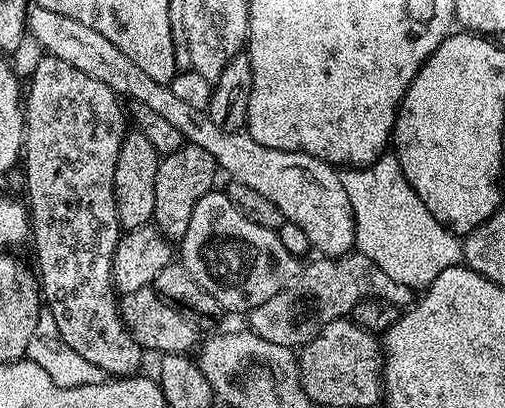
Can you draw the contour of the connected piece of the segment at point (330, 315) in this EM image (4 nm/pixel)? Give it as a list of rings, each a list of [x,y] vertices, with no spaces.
[[[352,251],[344,257],[320,256],[312,265],[304,264],[301,272],[273,299],[265,299],[261,307],[253,307],[246,314],[250,332],[269,339],[269,343],[281,343],[281,347],[295,349],[311,342],[325,327],[325,323],[344,320],[351,309],[362,301],[384,301],[390,305],[407,307],[416,300],[416,290],[397,283],[397,279],[385,275],[373,259],[364,253]]]

